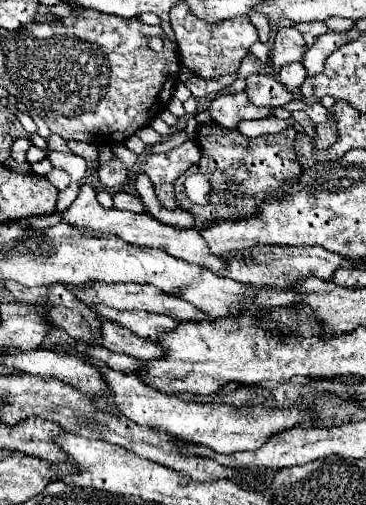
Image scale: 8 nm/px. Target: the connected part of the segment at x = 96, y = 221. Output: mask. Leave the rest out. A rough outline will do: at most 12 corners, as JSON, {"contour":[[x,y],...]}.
{"contour":[[91,185],[63,221],[91,235],[161,249],[217,275],[211,255],[199,229],[175,229],[149,213],[105,209]]}

